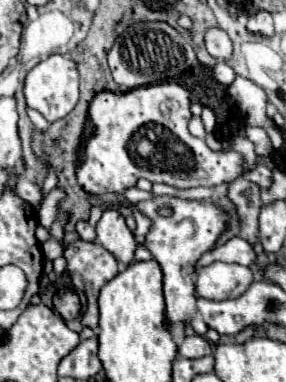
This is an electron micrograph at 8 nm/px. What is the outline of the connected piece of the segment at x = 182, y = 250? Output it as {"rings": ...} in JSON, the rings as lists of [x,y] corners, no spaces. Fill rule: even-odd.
{"rings":[[[158,196],[148,202],[138,202],[148,218],[152,218],[152,228],[146,236],[146,246],[158,260],[164,274],[164,300],[166,300],[166,324],[174,326],[178,322],[188,322],[196,314],[196,278],[194,266],[208,252],[226,224],[226,214],[216,204],[202,204],[198,200],[180,200],[172,196]],[[160,206],[172,210],[170,216],[158,214]]]}

